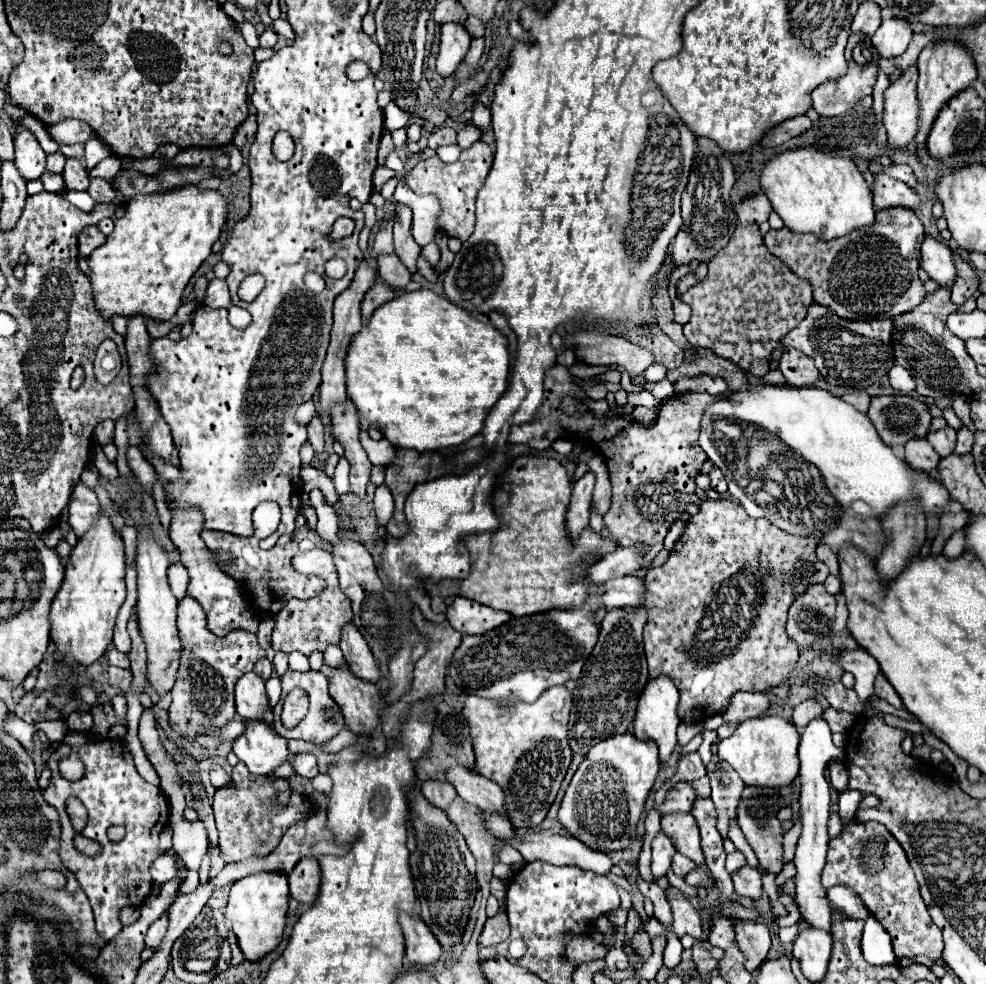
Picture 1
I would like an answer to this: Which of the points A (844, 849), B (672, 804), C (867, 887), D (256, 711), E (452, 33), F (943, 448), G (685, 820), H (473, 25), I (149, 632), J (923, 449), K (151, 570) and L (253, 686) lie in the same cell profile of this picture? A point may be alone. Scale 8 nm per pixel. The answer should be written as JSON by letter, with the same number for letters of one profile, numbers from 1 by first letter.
{"A":1,"B":2,"C":1,"D":3,"E":4,"F":5,"G":6,"H":7,"I":8,"J":9,"K":8,"L":3}

